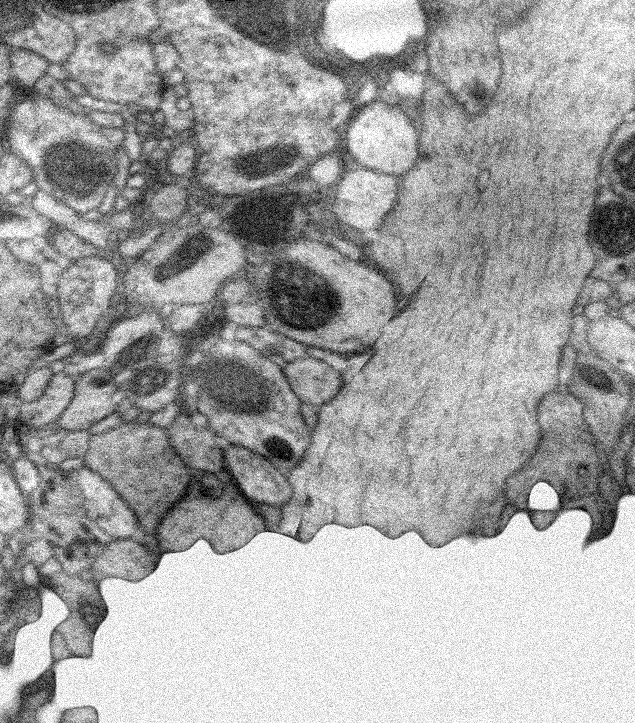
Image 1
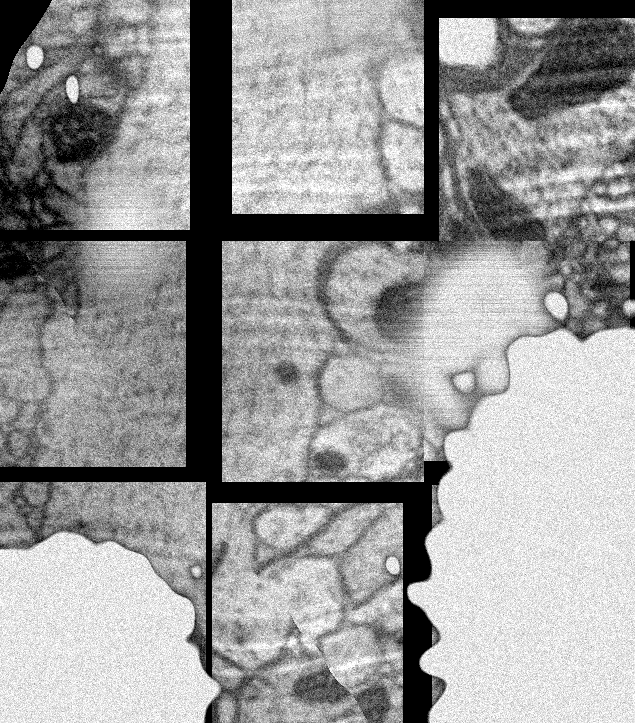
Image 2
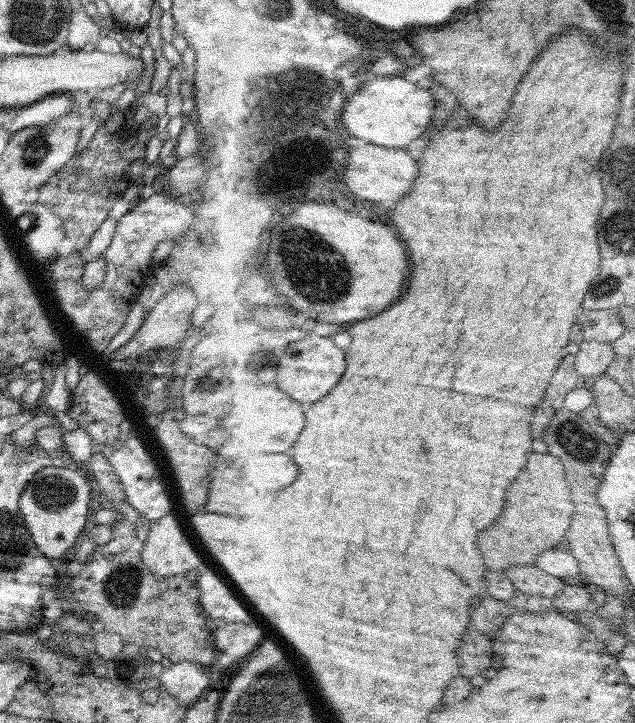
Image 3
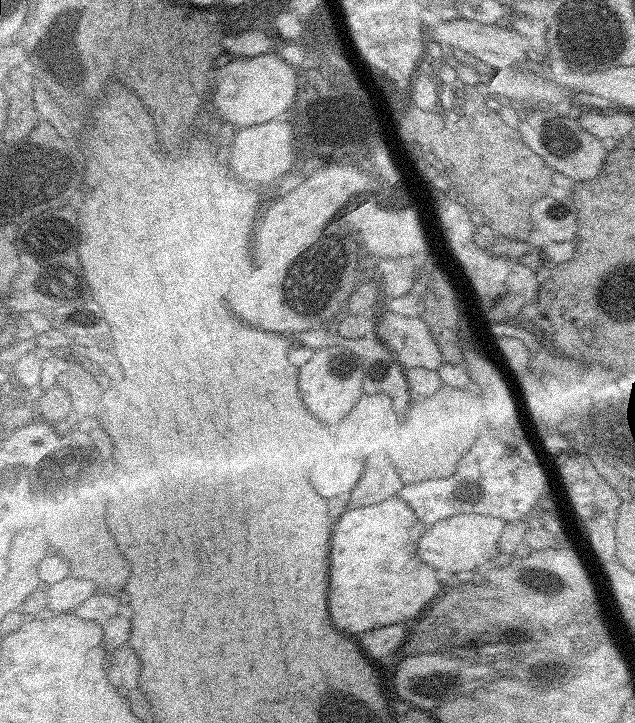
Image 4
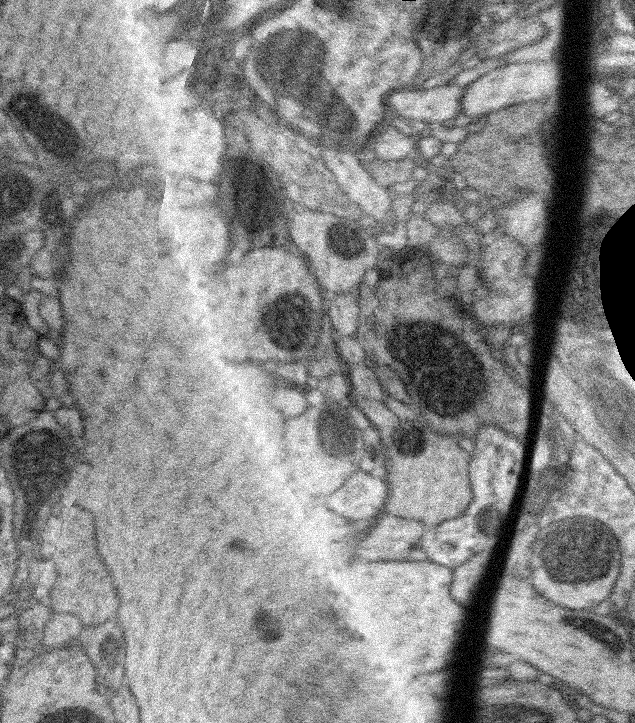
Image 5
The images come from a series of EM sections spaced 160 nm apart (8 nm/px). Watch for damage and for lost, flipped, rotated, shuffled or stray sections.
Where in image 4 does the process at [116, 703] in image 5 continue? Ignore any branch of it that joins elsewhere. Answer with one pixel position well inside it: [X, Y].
[124, 665]

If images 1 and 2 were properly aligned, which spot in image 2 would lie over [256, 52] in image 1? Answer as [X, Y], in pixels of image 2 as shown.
[562, 120]

